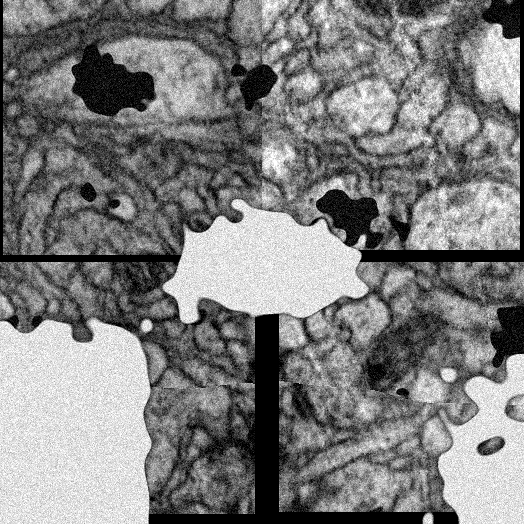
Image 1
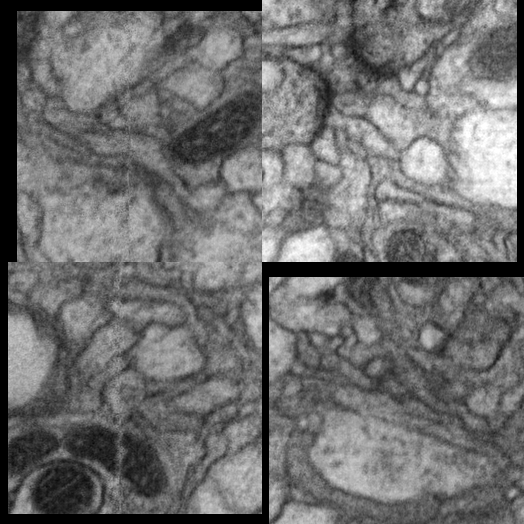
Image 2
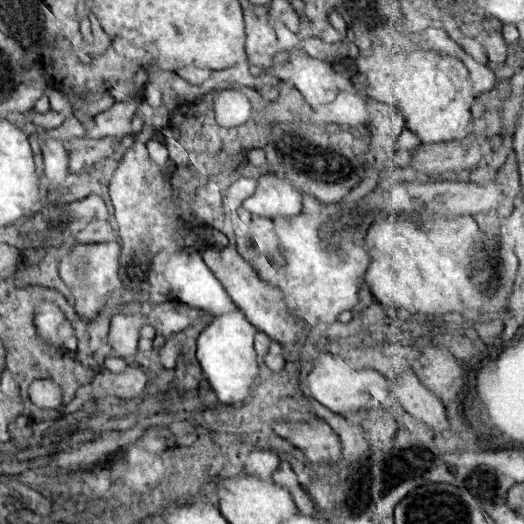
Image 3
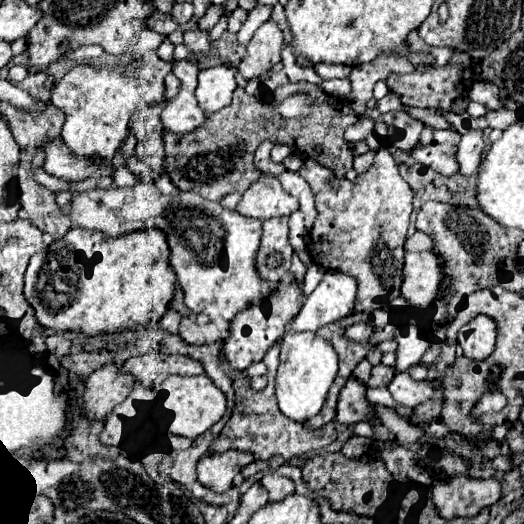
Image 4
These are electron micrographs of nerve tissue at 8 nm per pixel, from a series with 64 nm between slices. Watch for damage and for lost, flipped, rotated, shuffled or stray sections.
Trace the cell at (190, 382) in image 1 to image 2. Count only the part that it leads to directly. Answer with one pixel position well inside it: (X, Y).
(445, 103)

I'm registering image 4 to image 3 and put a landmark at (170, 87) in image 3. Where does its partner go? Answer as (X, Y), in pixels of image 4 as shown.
(362, 79)

